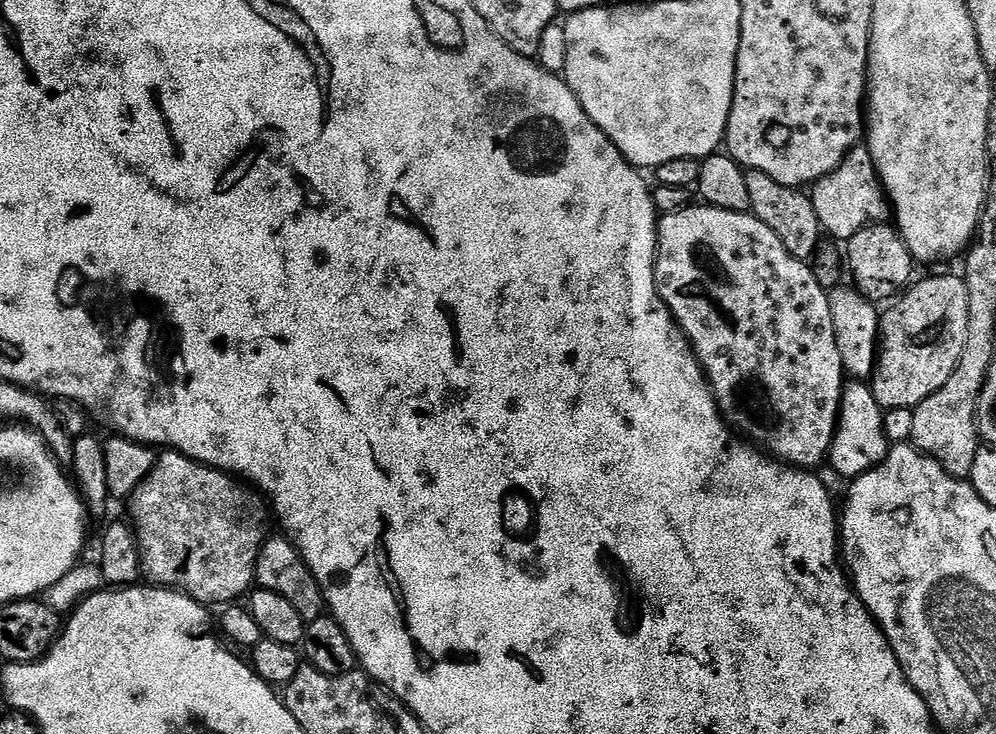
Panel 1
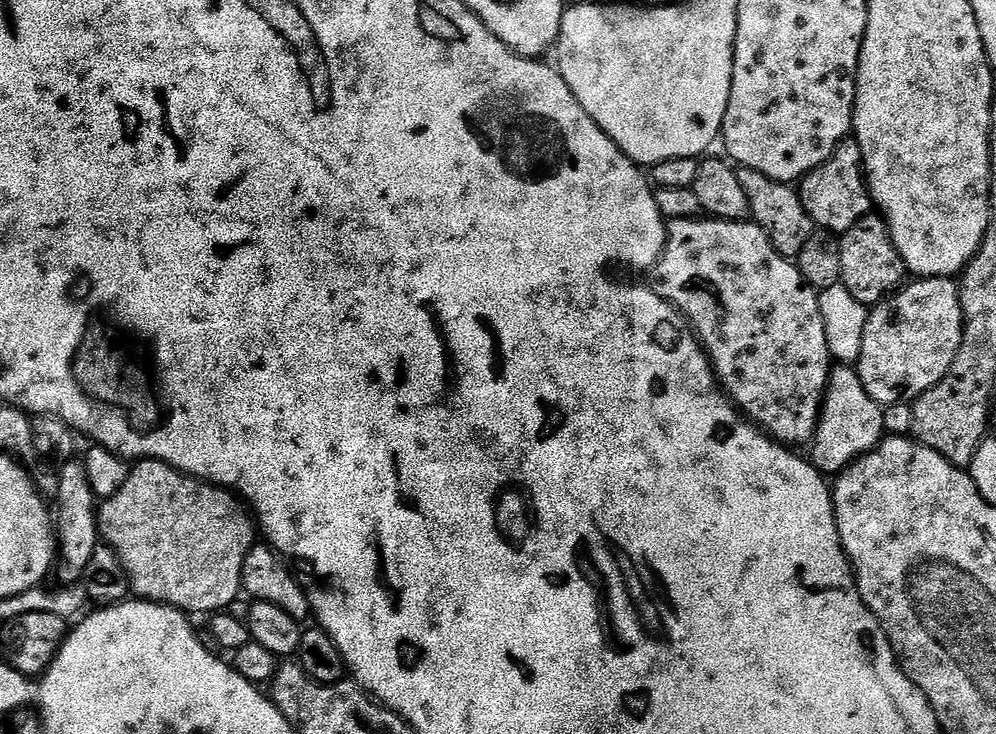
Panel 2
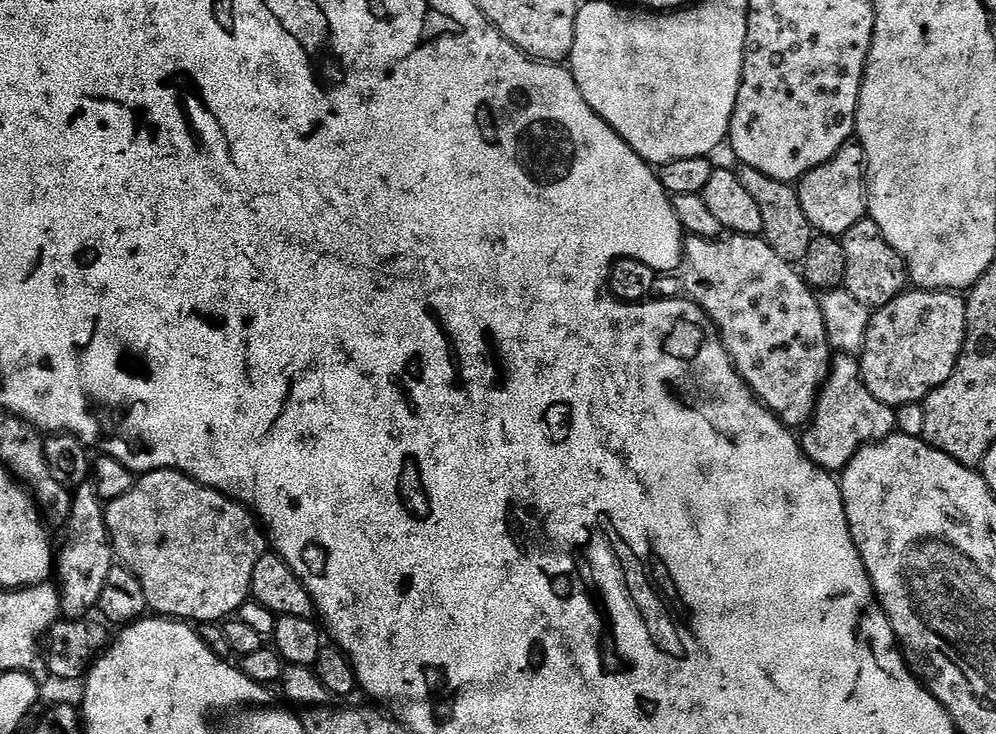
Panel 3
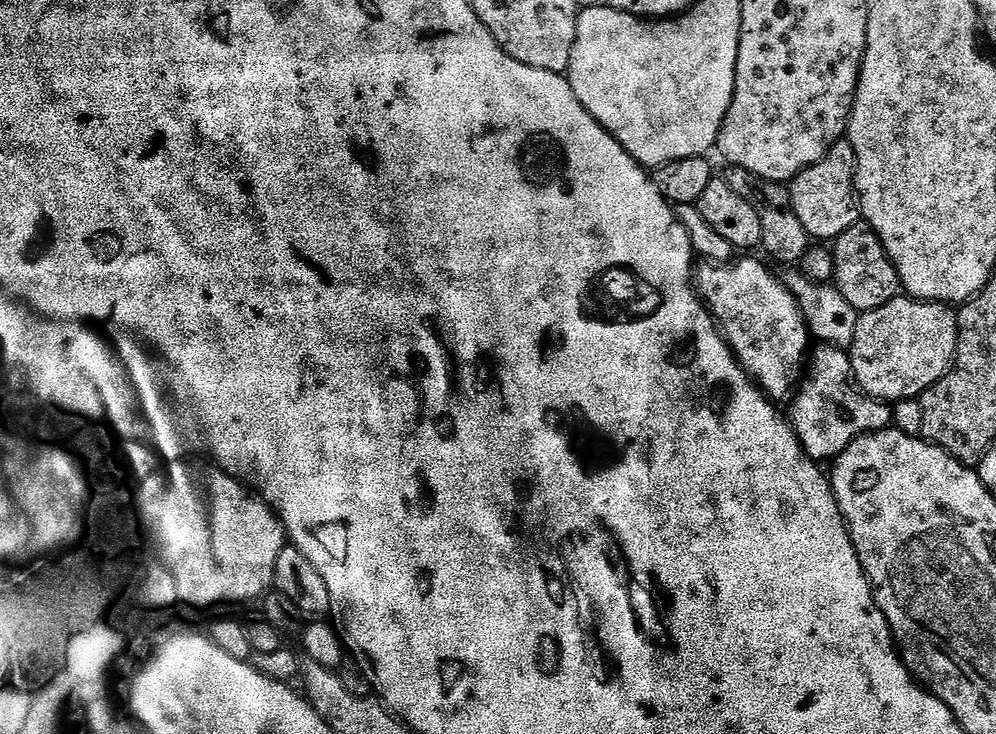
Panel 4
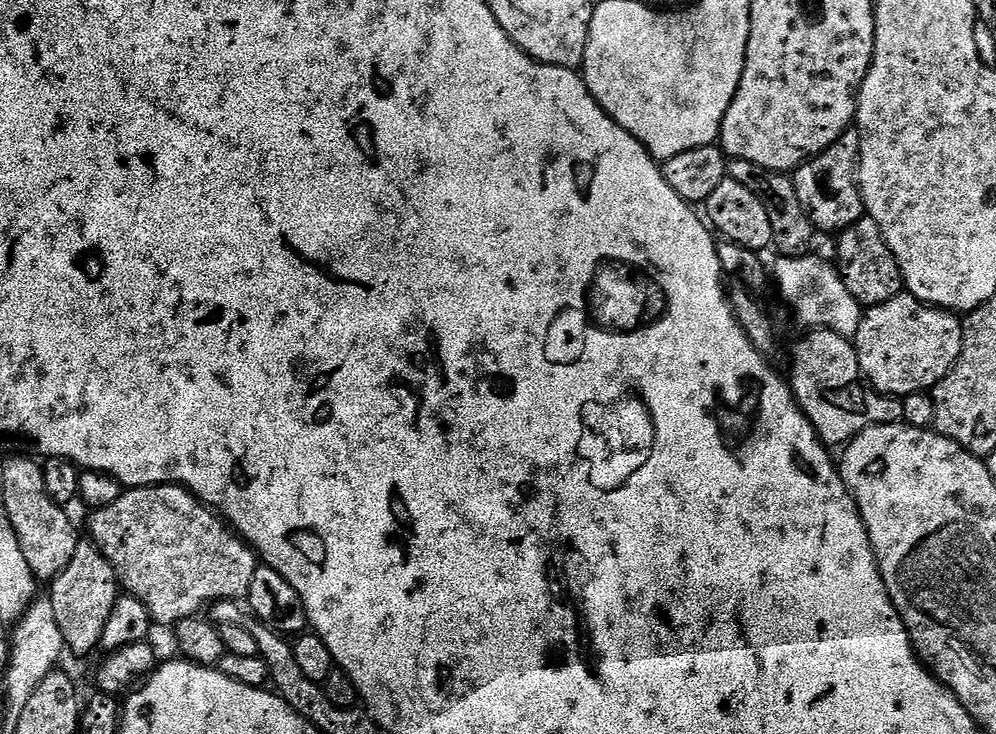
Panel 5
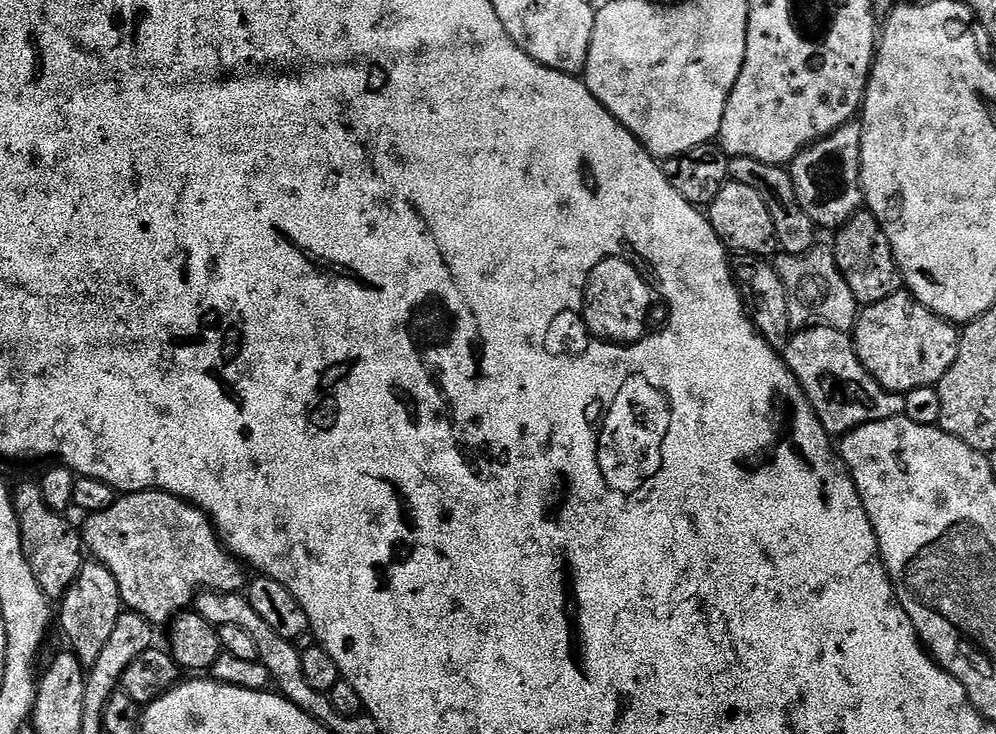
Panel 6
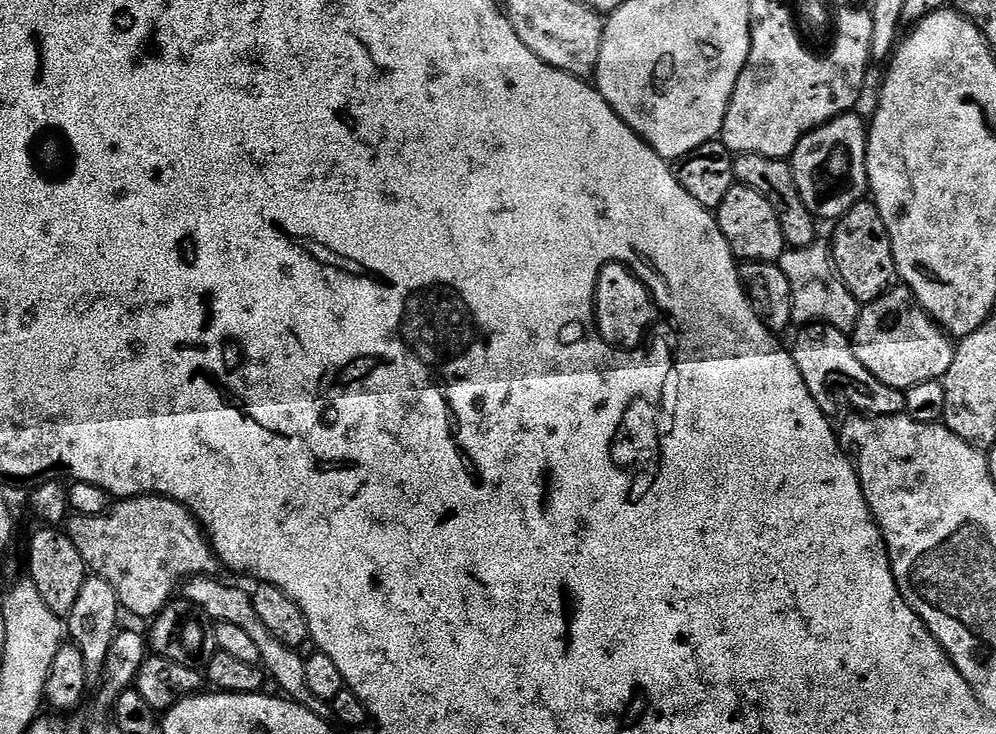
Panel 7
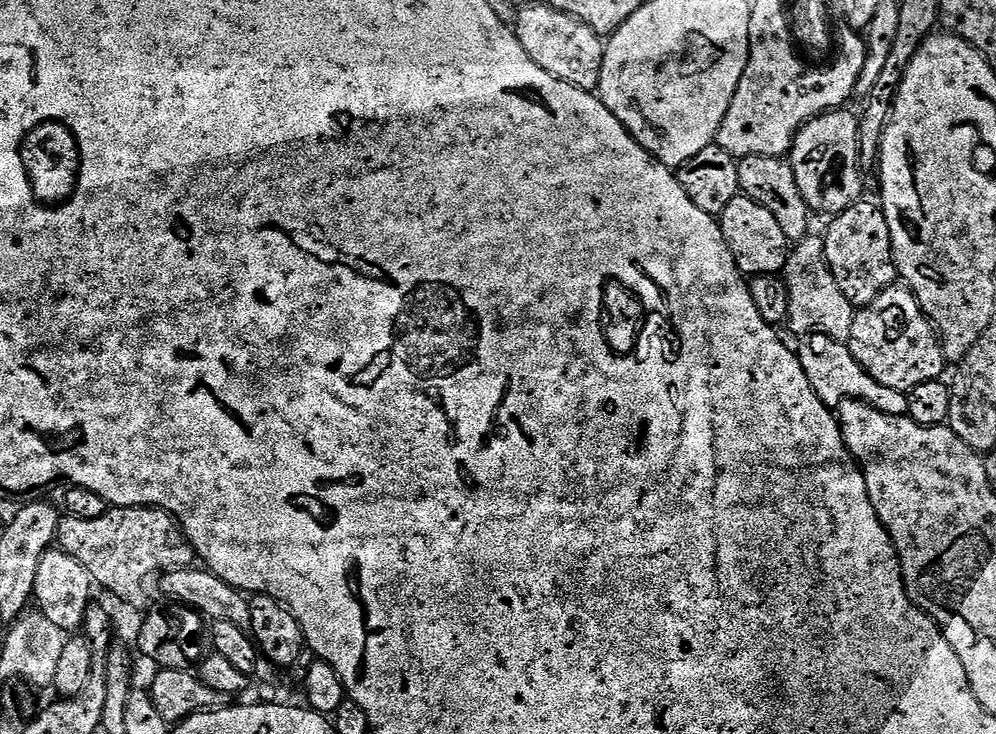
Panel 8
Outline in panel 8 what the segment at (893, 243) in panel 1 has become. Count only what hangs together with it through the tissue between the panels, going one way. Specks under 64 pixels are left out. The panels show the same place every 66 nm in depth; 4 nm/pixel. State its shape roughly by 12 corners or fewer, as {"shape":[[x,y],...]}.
{"shape":[[861,198],[831,217],[826,262],[853,306],[897,279],[890,226]]}

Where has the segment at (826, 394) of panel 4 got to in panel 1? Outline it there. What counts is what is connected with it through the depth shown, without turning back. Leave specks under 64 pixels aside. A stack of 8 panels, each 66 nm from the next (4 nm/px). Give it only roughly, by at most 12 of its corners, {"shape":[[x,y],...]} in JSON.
{"shape":[[863,381],[840,400],[828,464],[856,479],[888,456],[884,410]]}

